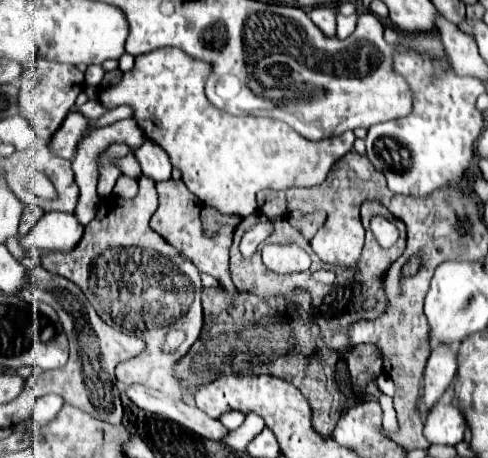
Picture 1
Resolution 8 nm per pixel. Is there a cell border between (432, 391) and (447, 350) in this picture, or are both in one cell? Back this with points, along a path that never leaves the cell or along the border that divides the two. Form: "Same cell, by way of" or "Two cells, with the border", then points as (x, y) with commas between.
Same cell, by way of (433, 390)

